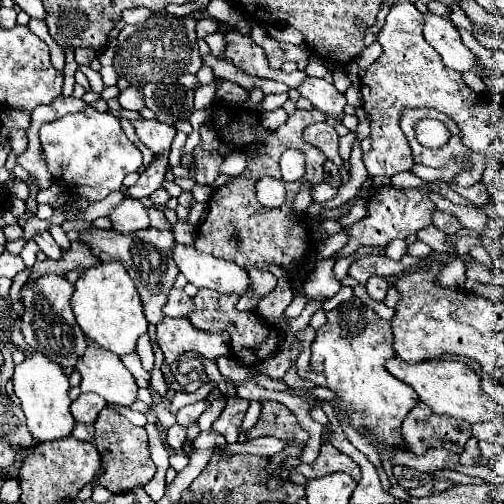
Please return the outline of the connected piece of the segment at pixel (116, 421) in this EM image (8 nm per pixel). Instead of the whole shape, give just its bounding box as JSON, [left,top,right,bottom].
[95,406,155,494]

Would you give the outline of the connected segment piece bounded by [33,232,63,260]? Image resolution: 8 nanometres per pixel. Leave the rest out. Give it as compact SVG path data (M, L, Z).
M37 232L33 240L37 242L39 250L41 250L47 258L51 258L51 260L61 258L61 252L63 252L63 250L57 246L57 242L51 238L51 234L49 234L49 232Z

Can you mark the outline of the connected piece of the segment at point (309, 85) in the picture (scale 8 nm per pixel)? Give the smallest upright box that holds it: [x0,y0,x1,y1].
[299,78,345,118]

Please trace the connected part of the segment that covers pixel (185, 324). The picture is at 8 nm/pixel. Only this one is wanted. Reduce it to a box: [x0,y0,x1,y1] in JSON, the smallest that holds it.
[157,318,229,364]

